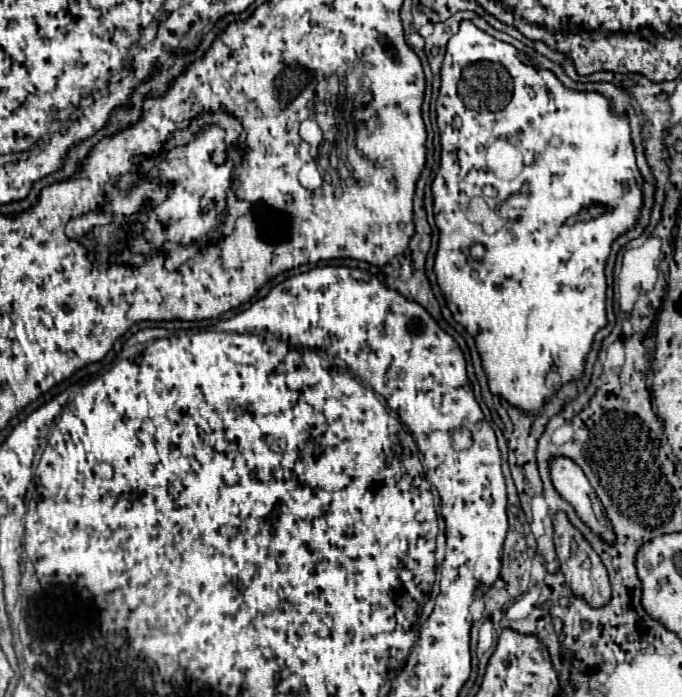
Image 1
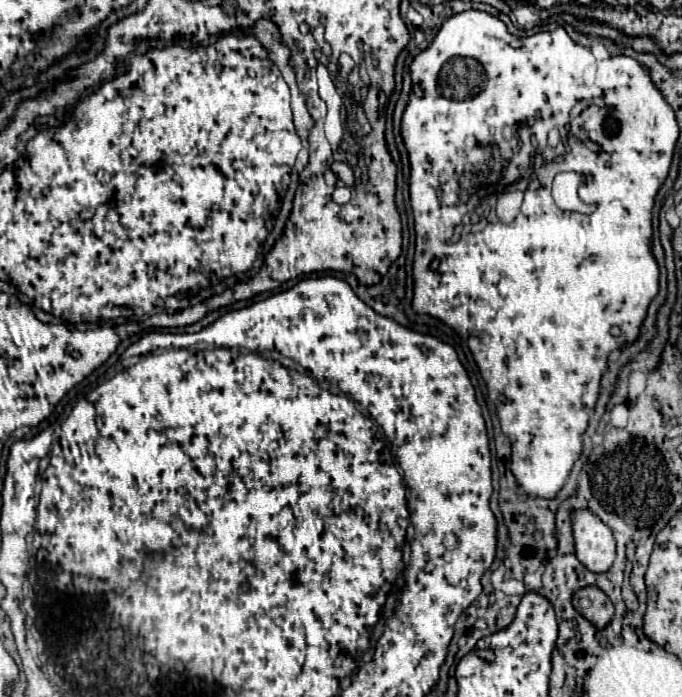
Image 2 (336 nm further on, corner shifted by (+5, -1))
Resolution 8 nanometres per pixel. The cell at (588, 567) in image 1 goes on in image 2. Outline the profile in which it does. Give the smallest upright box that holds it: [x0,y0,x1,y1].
[573,586,613,628]

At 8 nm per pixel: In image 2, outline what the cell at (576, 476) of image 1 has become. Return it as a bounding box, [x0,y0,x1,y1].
[573,510,615,574]

